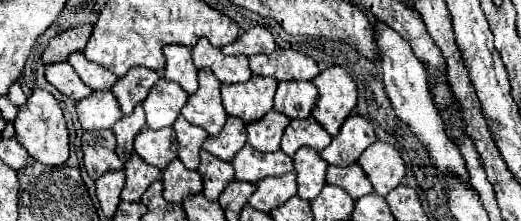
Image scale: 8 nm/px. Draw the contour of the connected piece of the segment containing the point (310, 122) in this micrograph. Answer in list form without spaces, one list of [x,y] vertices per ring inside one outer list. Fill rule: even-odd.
[[[312,116],[304,120],[290,120],[282,136],[282,150],[288,156],[294,156],[300,146],[308,146],[316,152],[322,152],[322,148],[328,146],[330,140],[330,134]]]

